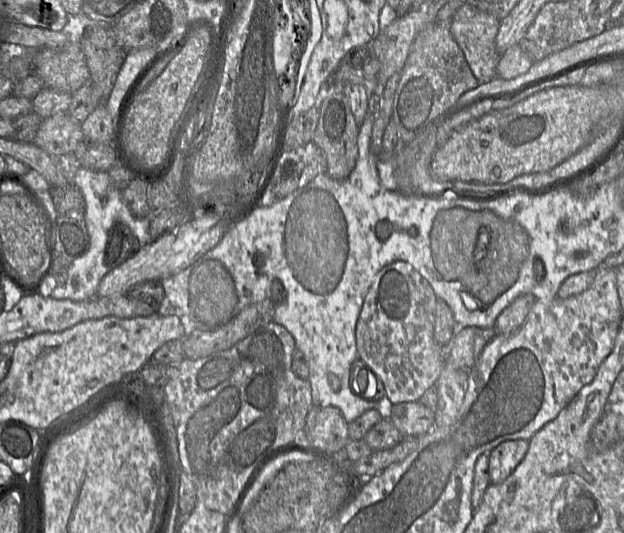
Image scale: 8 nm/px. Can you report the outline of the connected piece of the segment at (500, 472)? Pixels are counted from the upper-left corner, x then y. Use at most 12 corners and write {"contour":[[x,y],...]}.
{"contour":[[525,439],[489,453],[490,484],[505,480],[523,460]]}

